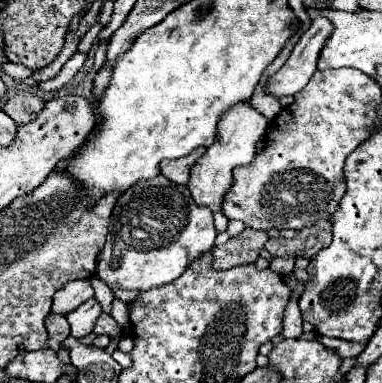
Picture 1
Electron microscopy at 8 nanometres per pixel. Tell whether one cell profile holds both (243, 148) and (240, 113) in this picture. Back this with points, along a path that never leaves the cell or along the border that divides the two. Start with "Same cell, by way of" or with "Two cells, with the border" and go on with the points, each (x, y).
Same cell, by way of (241, 131)

